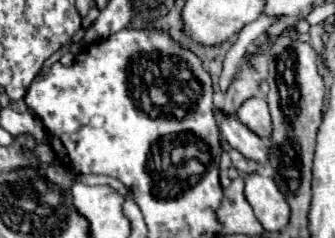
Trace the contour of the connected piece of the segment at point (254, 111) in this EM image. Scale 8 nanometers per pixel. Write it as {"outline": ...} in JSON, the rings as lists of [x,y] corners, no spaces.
{"outline":[[[254,96],[238,110],[238,120],[250,128],[260,138],[270,138],[272,134],[272,120],[268,112],[268,102],[262,96]]]}

